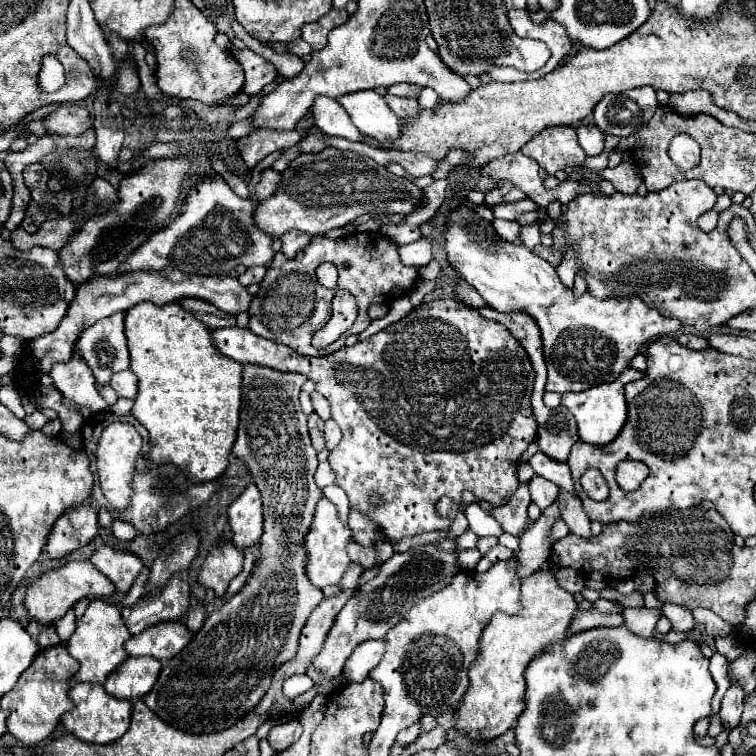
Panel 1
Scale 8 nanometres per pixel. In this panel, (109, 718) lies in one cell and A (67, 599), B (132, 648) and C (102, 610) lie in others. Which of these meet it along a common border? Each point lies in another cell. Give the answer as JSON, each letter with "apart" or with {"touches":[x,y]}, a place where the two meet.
{"A":"apart","B":"apart","C":{"touches":[86,682]}}

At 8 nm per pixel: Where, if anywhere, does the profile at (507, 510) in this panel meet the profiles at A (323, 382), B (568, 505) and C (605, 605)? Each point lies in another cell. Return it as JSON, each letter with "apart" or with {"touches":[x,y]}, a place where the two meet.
{"A":{"touches":[509,499]},"B":"apart","C":"apart"}

